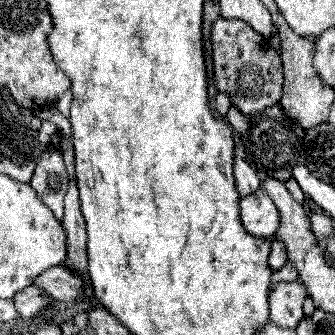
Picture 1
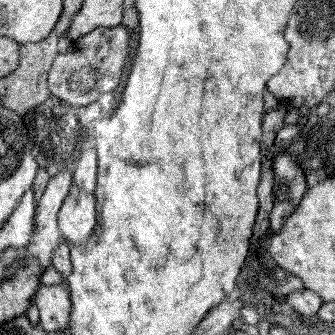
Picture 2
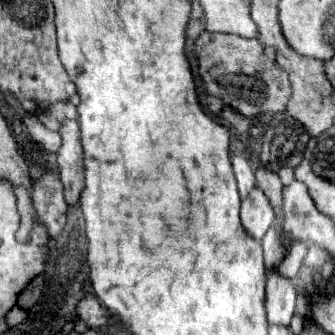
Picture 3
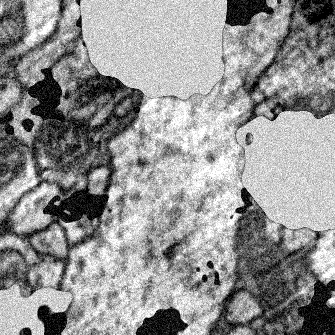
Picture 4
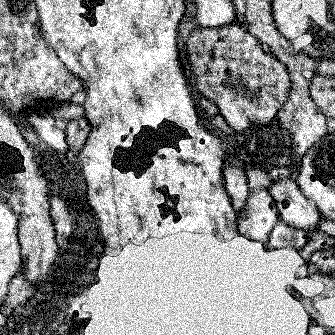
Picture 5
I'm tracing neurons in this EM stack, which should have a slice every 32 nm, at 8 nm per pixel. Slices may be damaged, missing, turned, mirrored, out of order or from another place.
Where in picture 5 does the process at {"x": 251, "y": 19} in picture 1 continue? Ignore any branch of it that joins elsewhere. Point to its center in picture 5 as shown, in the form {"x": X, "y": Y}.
{"x": 213, "y": 9}

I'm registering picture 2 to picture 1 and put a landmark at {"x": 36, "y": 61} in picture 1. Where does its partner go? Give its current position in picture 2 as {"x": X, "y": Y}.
{"x": 298, "y": 66}

